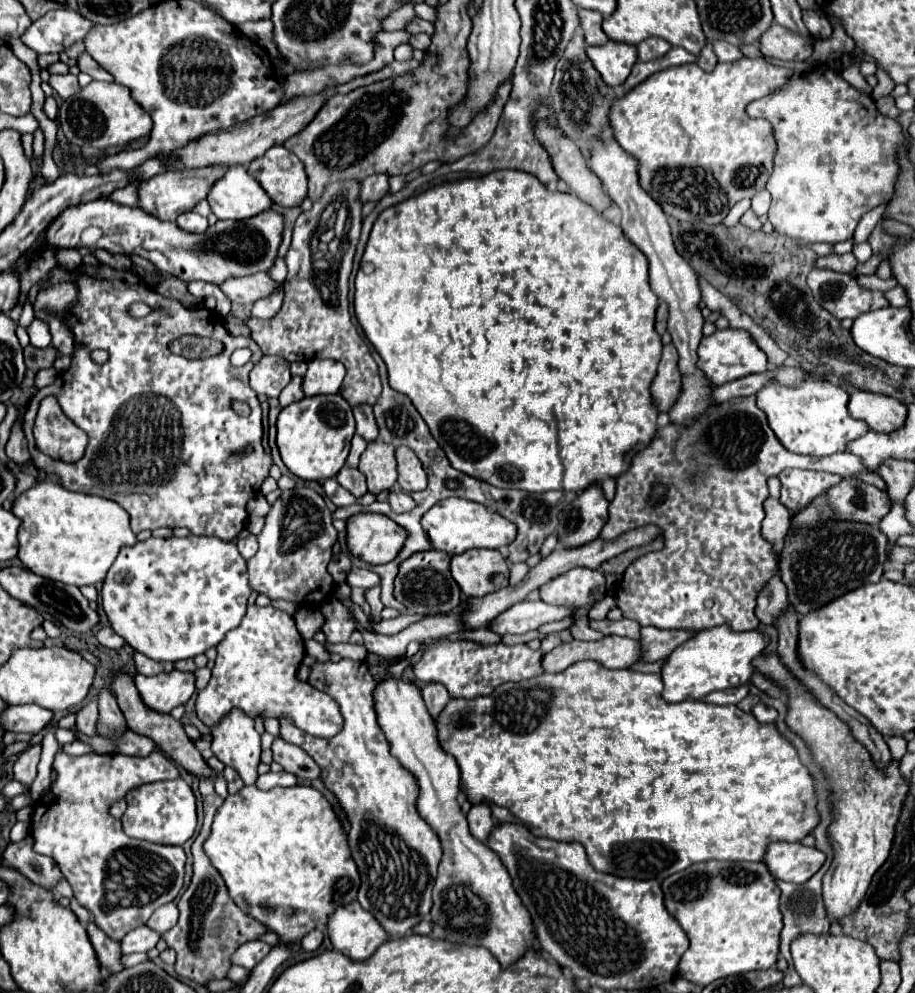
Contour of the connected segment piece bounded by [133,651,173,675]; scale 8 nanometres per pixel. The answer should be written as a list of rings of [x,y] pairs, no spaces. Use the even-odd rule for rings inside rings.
[[[139,651],[133,653],[133,661],[135,661],[135,667],[137,667],[137,673],[141,673],[141,675],[159,675],[163,671],[173,669],[173,663],[169,663],[169,661],[153,661],[153,659],[145,657]]]

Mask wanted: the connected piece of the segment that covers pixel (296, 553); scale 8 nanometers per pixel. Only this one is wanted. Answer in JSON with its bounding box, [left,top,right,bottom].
[247,485,337,605]

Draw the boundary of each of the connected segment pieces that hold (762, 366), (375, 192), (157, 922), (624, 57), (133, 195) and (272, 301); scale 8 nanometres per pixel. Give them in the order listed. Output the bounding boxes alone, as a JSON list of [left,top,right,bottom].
[[697,329,767,387],[361,175,389,201],[147,903,179,935],[587,41,637,87],[105,185,137,205],[251,289,283,319]]

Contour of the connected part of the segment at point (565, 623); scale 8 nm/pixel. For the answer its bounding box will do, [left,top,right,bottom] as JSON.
[538,614,574,634]

